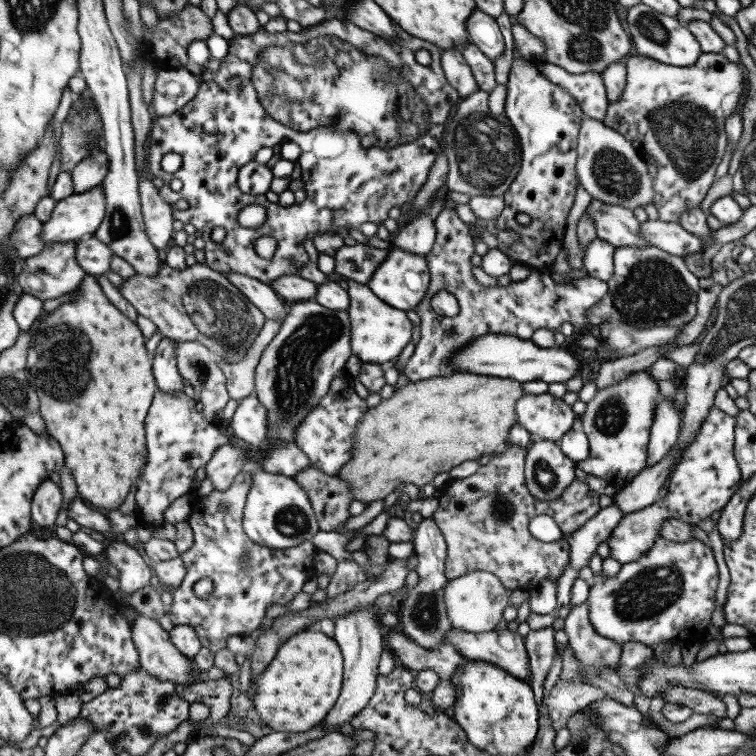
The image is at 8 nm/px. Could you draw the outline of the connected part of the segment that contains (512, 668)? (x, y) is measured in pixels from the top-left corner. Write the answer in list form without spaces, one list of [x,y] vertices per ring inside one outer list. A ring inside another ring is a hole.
[[[509,628],[502,631],[489,631],[484,633],[470,633],[459,629],[450,629],[441,644],[452,646],[458,650],[464,658],[472,661],[483,661],[501,667],[512,676],[530,684],[530,668],[528,668],[528,654],[524,645],[524,639],[518,632],[511,632]]]

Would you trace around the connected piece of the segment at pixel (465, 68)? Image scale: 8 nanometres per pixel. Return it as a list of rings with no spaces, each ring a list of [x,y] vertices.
[[[455,46],[441,51],[441,67],[447,81],[458,91],[462,98],[479,90],[471,66],[463,57],[460,47]]]

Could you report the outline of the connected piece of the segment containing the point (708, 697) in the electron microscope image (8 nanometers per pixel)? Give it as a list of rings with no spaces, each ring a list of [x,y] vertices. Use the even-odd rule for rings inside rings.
[[[672,686],[664,698],[665,703],[676,703],[691,708],[694,713],[726,718],[726,704],[721,697],[700,690]]]

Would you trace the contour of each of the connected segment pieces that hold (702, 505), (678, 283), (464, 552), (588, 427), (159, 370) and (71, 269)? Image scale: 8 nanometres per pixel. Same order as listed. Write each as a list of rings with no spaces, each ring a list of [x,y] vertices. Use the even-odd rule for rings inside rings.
[[[715,405],[710,407],[707,415],[706,420],[700,426],[700,430],[695,432],[693,439],[682,451],[680,460],[673,466],[673,471],[669,476],[668,493],[666,496],[659,498],[650,506],[626,513],[618,523],[618,526],[611,531],[611,535],[605,543],[610,547],[610,557],[618,560],[620,564],[625,565],[634,562],[644,553],[647,553],[652,548],[654,541],[661,536],[661,526],[667,518],[677,518],[689,525],[697,525],[704,518],[710,517],[713,512],[721,511],[728,504],[732,495],[739,489],[742,477],[735,457],[735,418],[724,413]]]
[[[656,246],[618,247],[613,254],[613,274],[607,283],[609,292],[587,310],[588,320],[594,326],[601,322],[615,320],[639,329],[684,326],[697,313],[696,299],[698,298],[699,279],[690,271],[684,257],[668,254]]]
[[[507,441],[496,452],[495,456],[482,465],[472,476],[451,480],[443,489],[438,498],[438,508],[431,518],[436,521],[442,531],[447,544],[447,559],[445,560],[445,575],[448,580],[454,580],[460,575],[474,570],[493,572],[507,589],[538,587],[542,580],[557,579],[568,564],[570,558],[570,545],[567,536],[580,528],[587,520],[590,520],[601,509],[598,504],[600,495],[591,490],[588,483],[578,480],[576,477],[572,484],[557,498],[552,500],[539,500],[530,494],[525,481],[525,447],[518,446],[512,441]],[[540,514],[547,514],[562,530],[563,537],[554,542],[542,542],[532,536],[529,531],[531,518]]]
[[[646,371],[633,372],[612,386],[598,389],[591,400],[587,402],[585,412],[578,417],[577,424],[589,440],[589,453],[587,459],[577,460],[575,466],[584,470],[588,475],[606,480],[614,487],[627,485],[647,467],[647,446],[660,397],[659,384]]]
[[[163,337],[152,358],[152,374],[157,388],[170,394],[183,391],[186,381],[180,376],[175,357],[175,341]]]
[[[77,241],[52,243],[43,247],[40,254],[23,259],[18,283],[25,293],[34,294],[41,301],[58,298],[76,291],[87,276],[76,260]]]

